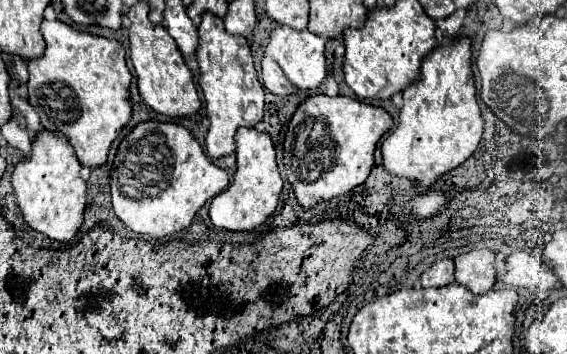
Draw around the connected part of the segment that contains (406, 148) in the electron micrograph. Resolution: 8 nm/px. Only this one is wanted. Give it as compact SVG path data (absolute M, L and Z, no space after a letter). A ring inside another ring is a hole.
M459 36L451 44L435 46L421 62L419 82L411 82L403 90L403 106L397 128L383 140L383 164L389 172L421 182L419 188L427 190L445 172L463 164L479 146L483 134L483 116L477 102L477 88L471 70L471 40Z

